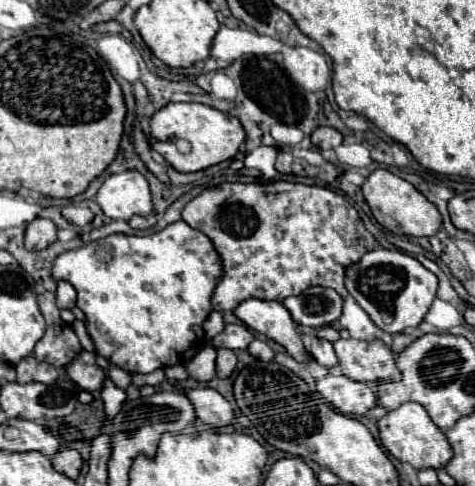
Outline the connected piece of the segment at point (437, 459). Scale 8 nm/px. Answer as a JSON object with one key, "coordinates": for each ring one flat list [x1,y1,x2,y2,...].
{"coordinates":[[405,402,397,410,387,412,377,422,377,426,379,426,379,434,381,434,381,444,399,462,407,462,415,470,423,470,423,468,439,470,439,468,443,468,453,458,453,448,447,442,445,434,431,422,427,410,421,404,417,404,417,402]]}

